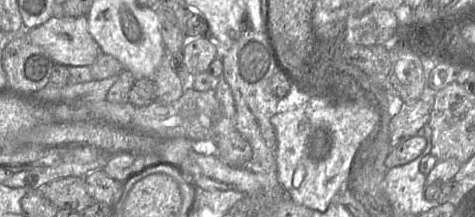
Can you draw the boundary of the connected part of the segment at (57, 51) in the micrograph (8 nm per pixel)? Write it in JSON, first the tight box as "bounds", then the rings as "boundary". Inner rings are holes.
{"bounds":[27,16,102,67],"boundary":[[[86,16],[52,17],[27,32],[28,42],[40,47],[56,64],[89,67],[102,53],[89,33]]]}

